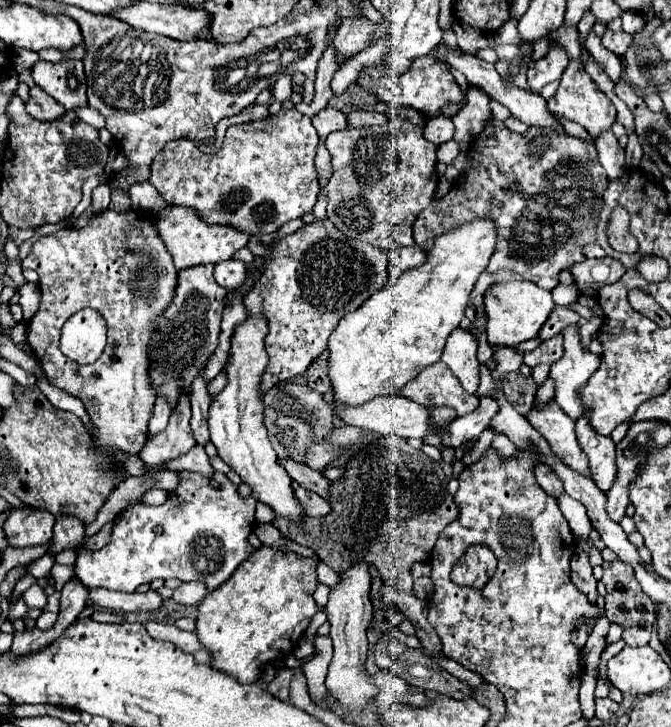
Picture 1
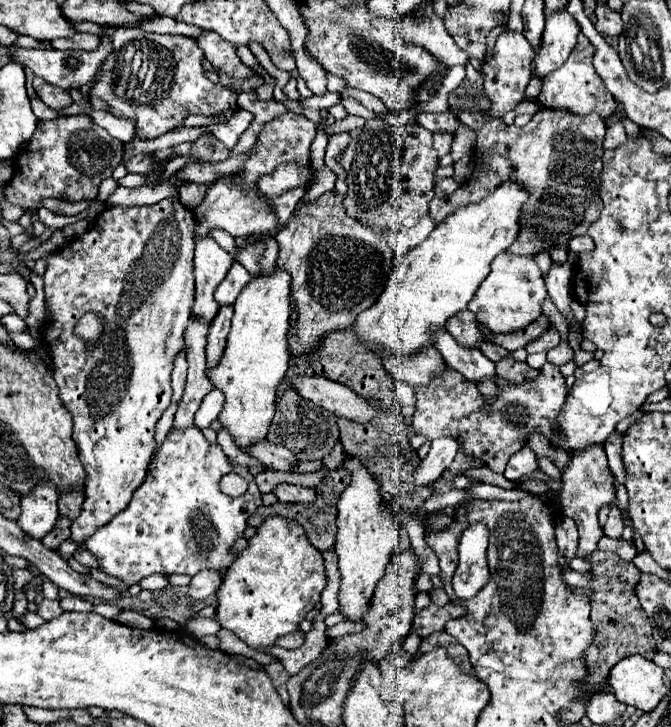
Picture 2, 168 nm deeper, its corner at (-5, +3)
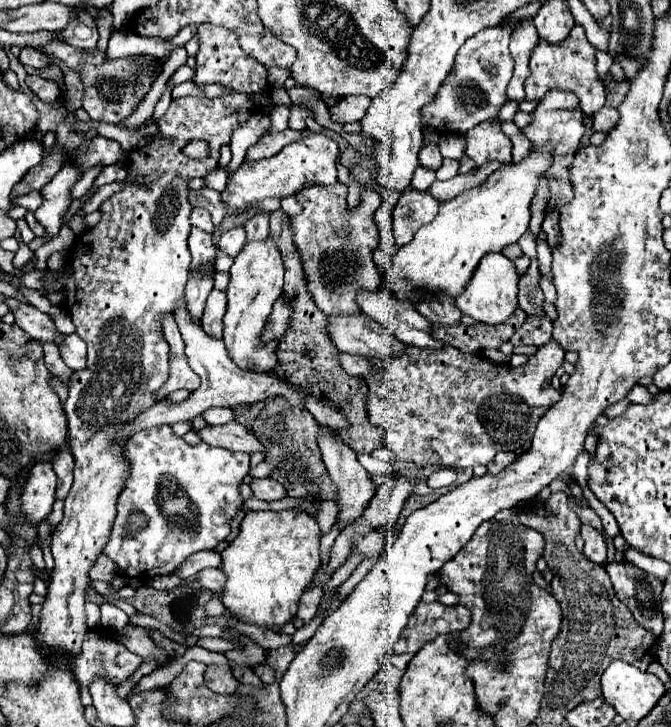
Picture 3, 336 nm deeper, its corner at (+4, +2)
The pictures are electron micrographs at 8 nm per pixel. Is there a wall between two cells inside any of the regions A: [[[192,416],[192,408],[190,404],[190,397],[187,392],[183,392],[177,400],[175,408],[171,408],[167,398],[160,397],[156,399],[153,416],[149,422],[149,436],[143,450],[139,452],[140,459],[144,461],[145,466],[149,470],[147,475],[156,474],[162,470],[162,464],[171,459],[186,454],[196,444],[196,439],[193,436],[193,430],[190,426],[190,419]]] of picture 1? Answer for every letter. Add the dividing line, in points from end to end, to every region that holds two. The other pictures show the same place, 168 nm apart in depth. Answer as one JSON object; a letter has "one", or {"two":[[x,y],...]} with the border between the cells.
{"A":{"two":[[172,408],[166,425],[158,432],[149,436]]}}

